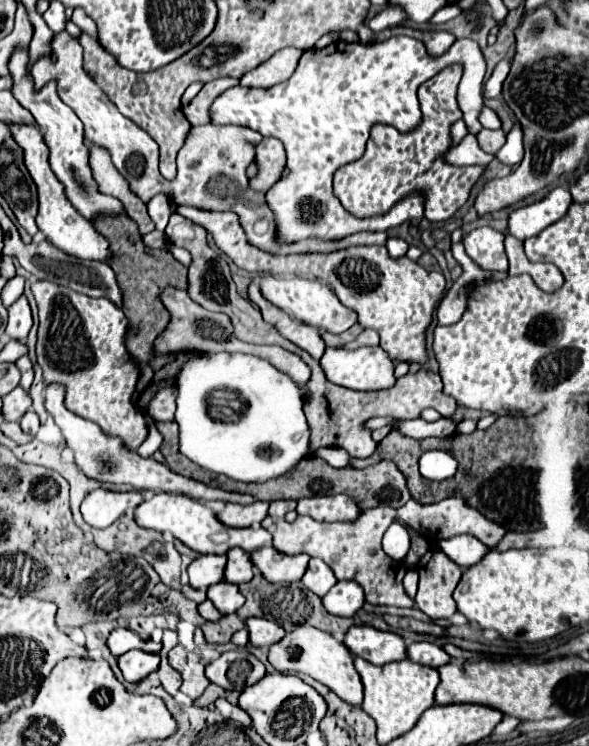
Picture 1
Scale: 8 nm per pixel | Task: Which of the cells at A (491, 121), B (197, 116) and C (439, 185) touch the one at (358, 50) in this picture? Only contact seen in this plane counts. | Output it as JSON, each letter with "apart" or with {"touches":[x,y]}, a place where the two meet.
{"A":{"touches":[478,117]},"B":{"touches":[215,99]},"C":{"touches":[401,131]}}

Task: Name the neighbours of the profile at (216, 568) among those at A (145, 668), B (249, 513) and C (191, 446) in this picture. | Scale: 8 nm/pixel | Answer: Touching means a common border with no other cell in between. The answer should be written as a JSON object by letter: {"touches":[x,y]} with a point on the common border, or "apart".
{"A":"apart","B":"apart","C":"apart"}

